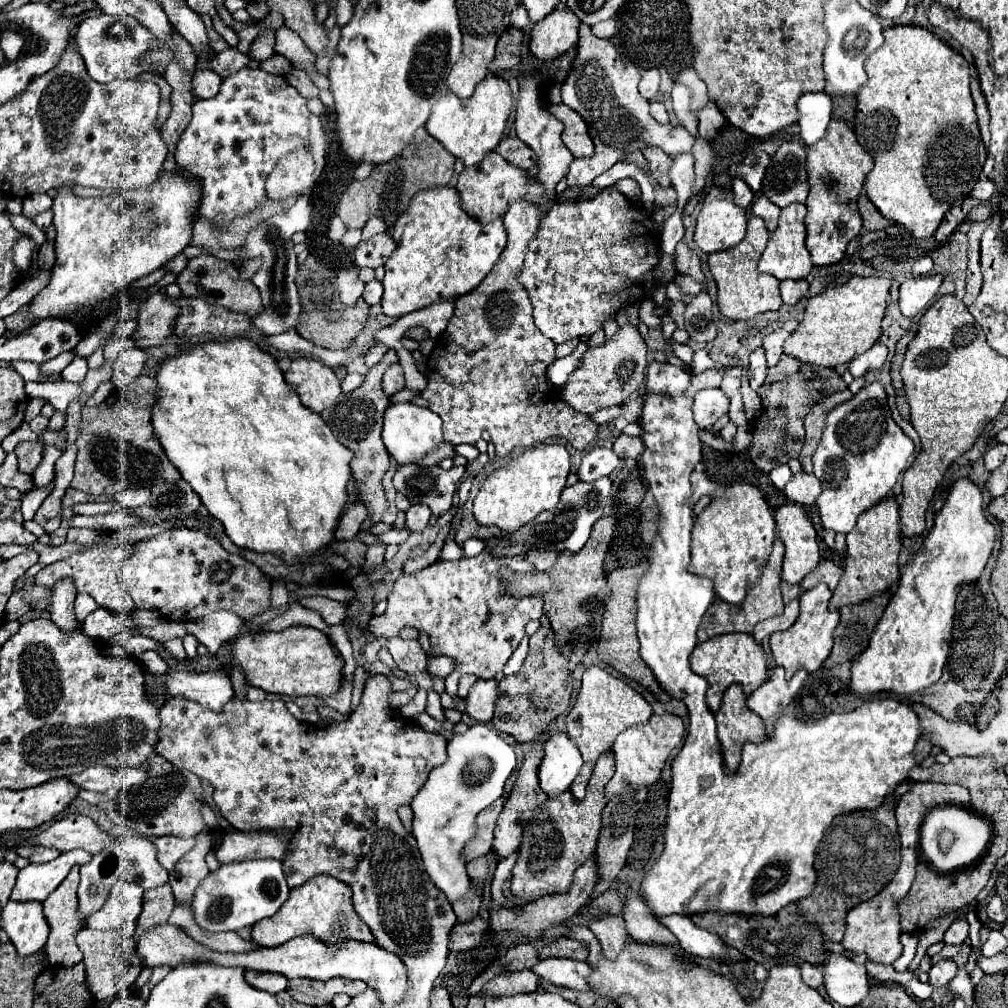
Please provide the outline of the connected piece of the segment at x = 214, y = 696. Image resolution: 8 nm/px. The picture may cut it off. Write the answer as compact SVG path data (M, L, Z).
M173 671L165 675L165 699L183 697L199 703L203 709L221 713L227 701L233 699L231 679L223 671L213 673L191 673Z

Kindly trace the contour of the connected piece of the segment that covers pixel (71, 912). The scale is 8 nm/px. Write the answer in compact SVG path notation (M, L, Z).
M75 865L69 875L63 879L63 883L43 901L43 915L49 923L49 937L45 943L45 953L49 957L51 965L63 965L71 967L83 959L83 953L75 945L75 935L79 929L77 923L77 885L79 885L79 865Z

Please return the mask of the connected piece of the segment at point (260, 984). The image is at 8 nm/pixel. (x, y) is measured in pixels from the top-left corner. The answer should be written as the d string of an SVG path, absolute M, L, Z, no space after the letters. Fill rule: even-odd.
M245 971L245 981L255 987L255 989L263 989L267 993L281 993L287 987L287 977L279 975L279 973L259 973L259 971Z

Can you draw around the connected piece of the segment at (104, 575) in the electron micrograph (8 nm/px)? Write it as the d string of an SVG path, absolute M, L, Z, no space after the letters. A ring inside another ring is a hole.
M71 527L69 533L67 533L67 541L79 543L79 545L83 545L83 549L77 551L77 553L73 553L67 559L61 559L57 563L47 565L43 571L39 571L35 575L35 581L39 585L47 585L51 589L57 579L71 577L75 581L77 593L89 593L103 609L109 609L113 613L131 611L133 609L133 603L131 603L131 599L127 603L125 593L123 593L121 585L119 585L119 569L121 569L123 561L135 551L135 545L137 543L125 543L125 545L119 545L119 547L111 547L111 545L107 545L107 539L109 539L109 533L99 533L95 529Z

